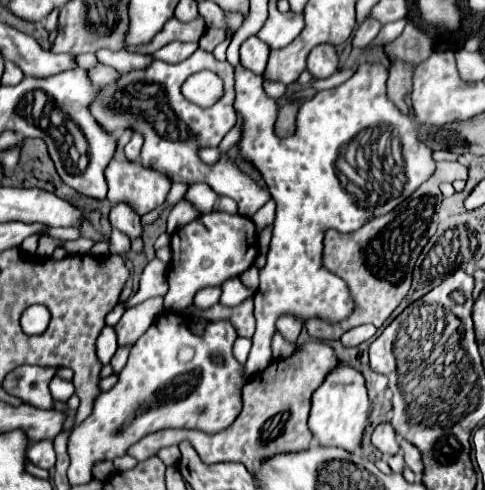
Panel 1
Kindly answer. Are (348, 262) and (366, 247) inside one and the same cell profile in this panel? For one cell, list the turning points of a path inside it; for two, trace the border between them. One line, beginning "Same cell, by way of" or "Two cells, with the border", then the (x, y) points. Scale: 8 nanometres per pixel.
Same cell, by way of (359, 260)

